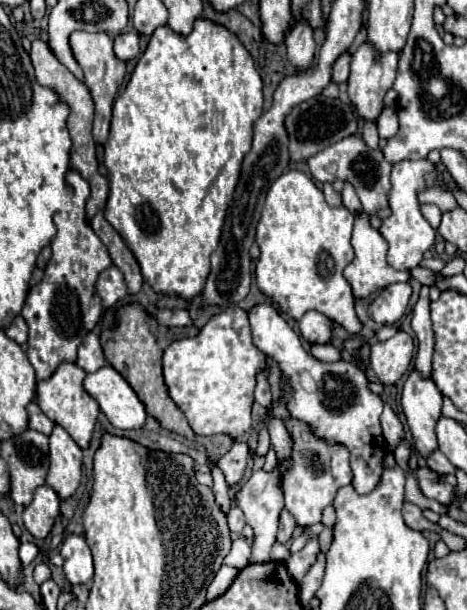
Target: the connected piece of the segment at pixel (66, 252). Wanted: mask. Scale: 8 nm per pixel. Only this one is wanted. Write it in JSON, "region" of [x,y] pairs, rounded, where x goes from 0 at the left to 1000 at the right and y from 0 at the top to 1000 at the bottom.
{"region":[[[150,279],[141,285],[141,302],[154,308],[146,361],[124,370],[124,384],[111,393],[111,423],[99,436],[94,456],[64,475],[47,508],[47,521],[56,525],[64,548],[60,587],[77,607],[81,626],[103,623],[133,593],[163,593],[171,561],[210,531],[218,515],[218,492],[201,482],[210,449],[240,436],[231,407],[184,364],[180,334],[193,321],[188,298],[167,282]]]}

